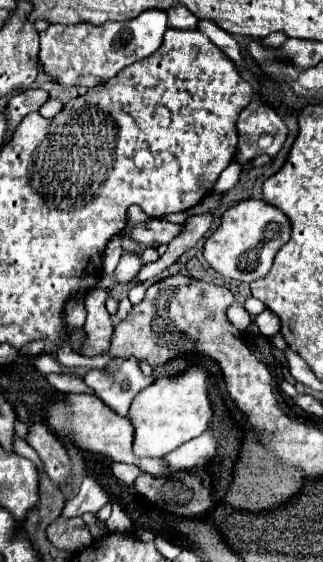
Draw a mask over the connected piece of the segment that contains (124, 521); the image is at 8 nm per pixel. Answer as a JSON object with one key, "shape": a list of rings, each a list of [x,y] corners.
{"shape":[[[113,503],[113,513],[111,517],[107,519],[107,529],[109,531],[119,531],[119,533],[129,533],[133,529],[133,523],[129,521],[129,517],[125,515],[125,511],[121,509],[119,503]]]}

